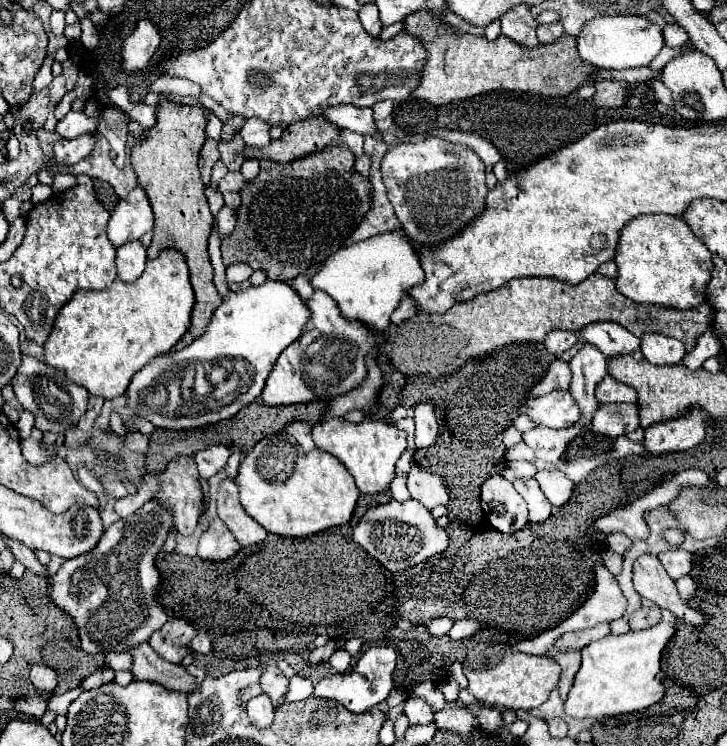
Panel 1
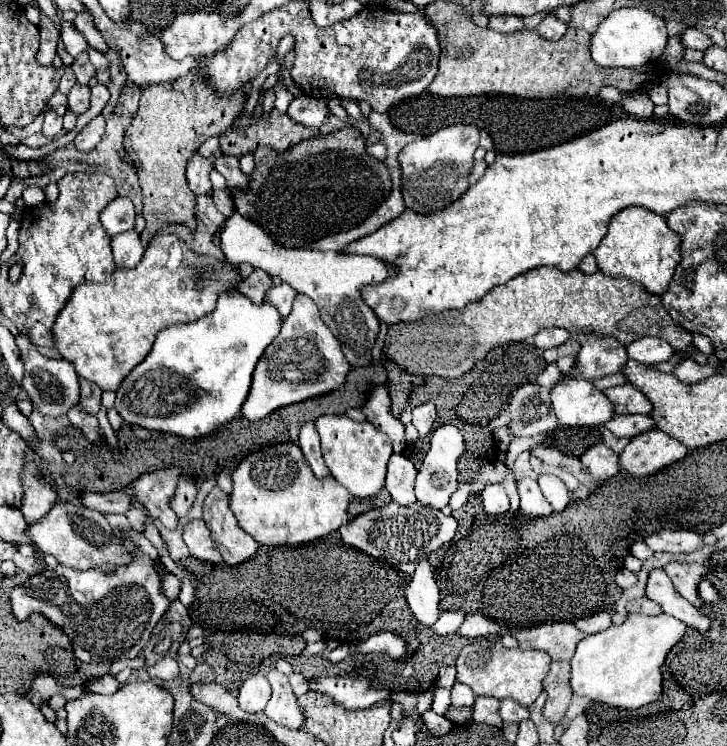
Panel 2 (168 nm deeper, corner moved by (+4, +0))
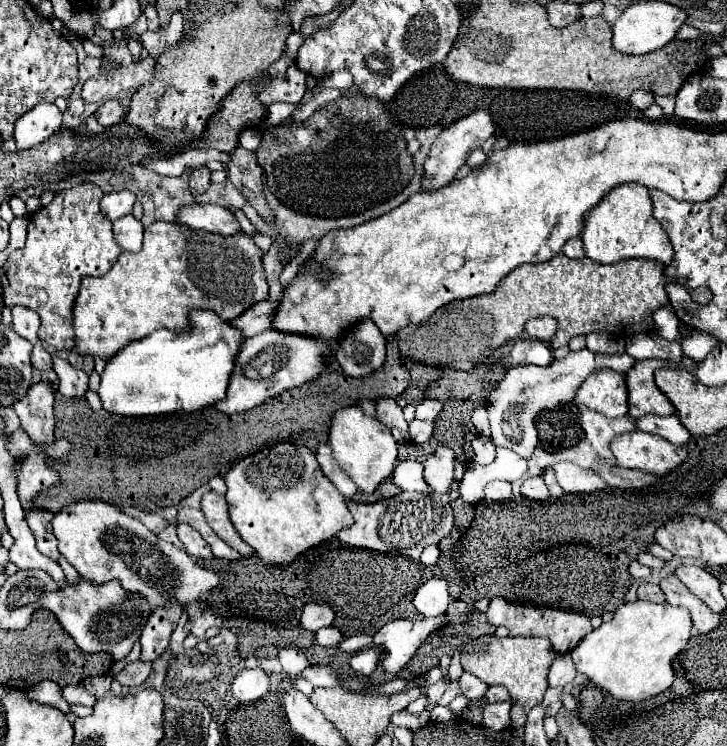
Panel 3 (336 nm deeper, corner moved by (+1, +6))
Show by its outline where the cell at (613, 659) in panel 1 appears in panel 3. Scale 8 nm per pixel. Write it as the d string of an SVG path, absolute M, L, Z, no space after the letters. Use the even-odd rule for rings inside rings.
M637 599L633 603L619 605L611 621L601 623L601 627L587 633L579 641L579 645L571 651L571 657L577 671L585 673L597 687L611 693L613 699L645 701L671 687L675 679L671 661L679 651L685 649L689 637L691 637L691 617L685 607L673 607L669 603L649 603L649 601Z

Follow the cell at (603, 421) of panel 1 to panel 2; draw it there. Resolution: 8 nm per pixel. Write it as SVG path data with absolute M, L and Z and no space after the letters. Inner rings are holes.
M614 415L608 423L604 423L608 431L616 437L636 437L654 427L654 421L648 415Z

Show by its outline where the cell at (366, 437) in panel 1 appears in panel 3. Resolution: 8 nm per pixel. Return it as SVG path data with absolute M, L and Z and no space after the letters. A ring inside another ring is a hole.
M345 407L335 413L331 421L329 447L339 467L353 479L353 483L363 493L373 493L377 485L383 483L393 473L397 459L397 443L389 429L377 419L365 415L361 407Z

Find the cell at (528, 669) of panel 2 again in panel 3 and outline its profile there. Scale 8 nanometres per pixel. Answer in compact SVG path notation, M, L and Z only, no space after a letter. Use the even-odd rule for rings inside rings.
M483 635L467 643L461 651L461 665L465 671L473 673L487 685L503 685L511 693L513 706L510 711L511 721L517 727L524 727L527 713L531 707L541 703L547 689L547 673L555 659L555 649L545 637L497 637Z

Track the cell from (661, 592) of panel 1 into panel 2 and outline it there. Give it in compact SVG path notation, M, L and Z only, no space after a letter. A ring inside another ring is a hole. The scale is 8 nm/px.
M664 569L650 571L648 583L646 583L646 597L656 601L664 613L684 621L688 627L698 629L698 631L710 629L710 619L704 617L692 603L686 603L686 599L682 599L682 595L678 595L678 591L670 583Z

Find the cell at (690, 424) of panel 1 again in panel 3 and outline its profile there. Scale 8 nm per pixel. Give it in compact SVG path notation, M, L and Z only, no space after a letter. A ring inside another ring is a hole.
M645 431L617 435L609 447L619 467L643 469L655 475L665 475L687 459L685 447L673 445L663 437Z

